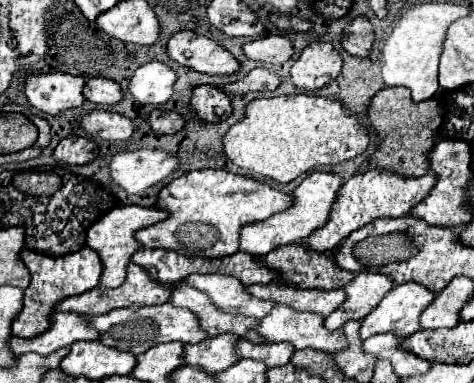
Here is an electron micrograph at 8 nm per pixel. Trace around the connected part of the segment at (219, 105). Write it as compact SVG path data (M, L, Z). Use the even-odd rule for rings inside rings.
M213 85L195 87L193 93L191 93L191 103L189 105L205 123L217 123L231 113L229 97Z

